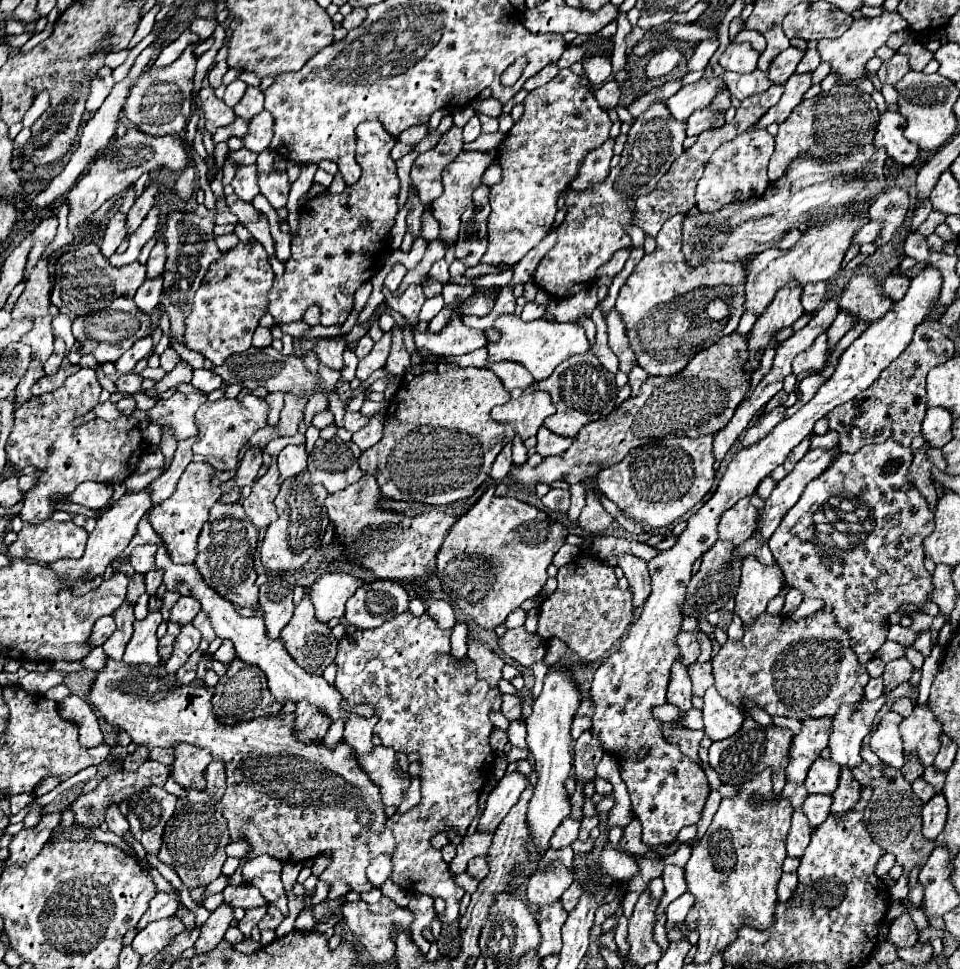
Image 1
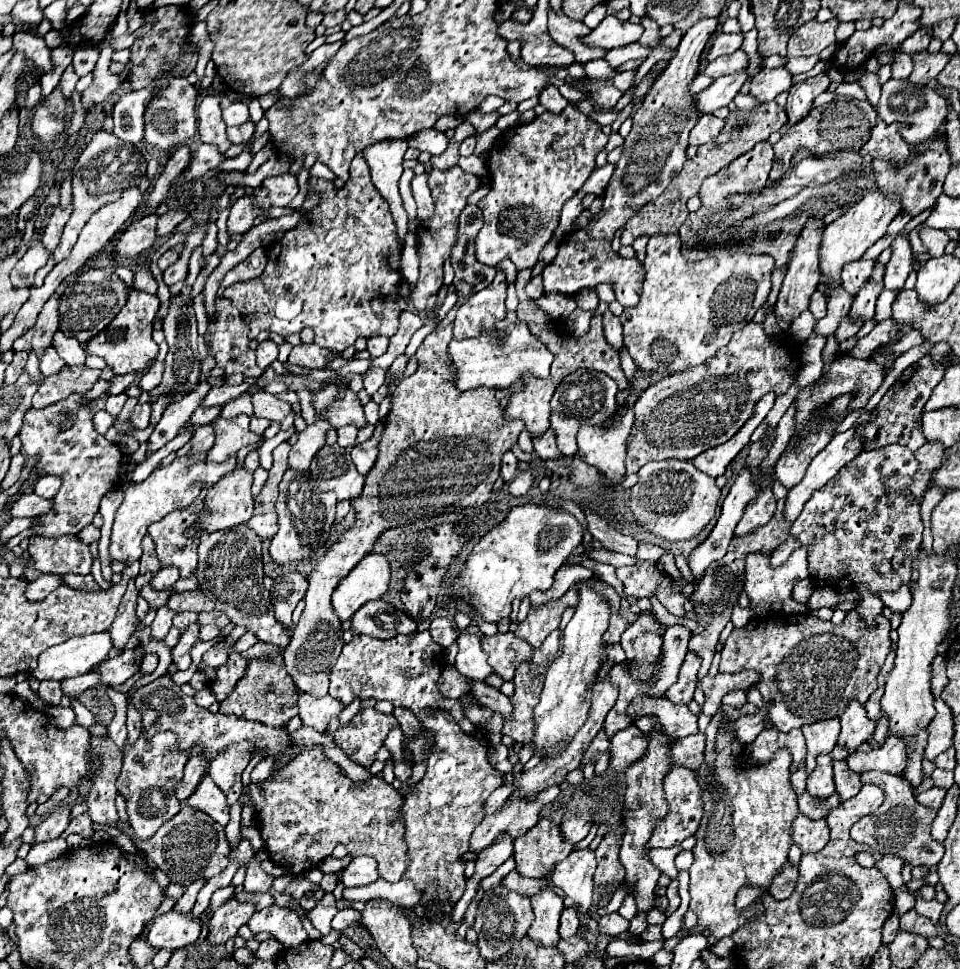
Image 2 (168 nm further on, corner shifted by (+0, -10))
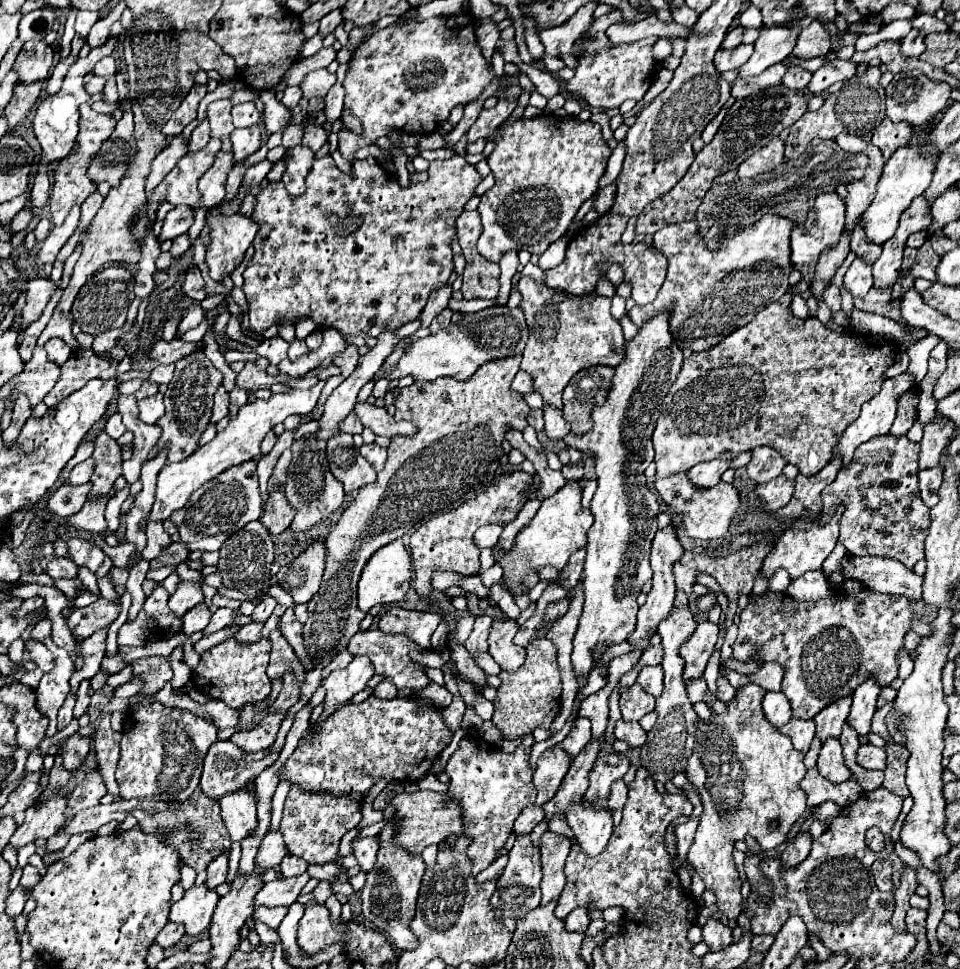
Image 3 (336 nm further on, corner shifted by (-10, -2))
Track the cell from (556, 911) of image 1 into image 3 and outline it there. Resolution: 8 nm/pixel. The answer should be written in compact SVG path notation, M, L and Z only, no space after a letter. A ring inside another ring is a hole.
M545 831L541 837L541 865L543 865L543 879L541 879L541 905L545 907L547 903L559 899L563 885L565 885L565 875L563 875L563 863L571 851L571 841L563 835Z

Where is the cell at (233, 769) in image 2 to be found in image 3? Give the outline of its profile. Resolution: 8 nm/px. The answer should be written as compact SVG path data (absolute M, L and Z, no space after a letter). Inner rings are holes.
M271 713L255 729L233 733L231 741L245 753L257 753L261 749L269 749L277 737L283 717L285 717L285 713Z

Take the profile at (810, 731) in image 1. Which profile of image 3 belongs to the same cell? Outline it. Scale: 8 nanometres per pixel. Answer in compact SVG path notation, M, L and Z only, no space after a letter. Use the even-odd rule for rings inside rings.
M851 697L847 699L839 699L839 703L831 703L831 707L825 707L819 715L815 715L815 723L817 723L817 739L823 743L829 737L839 739L843 725L847 723L849 717L849 709L851 709Z

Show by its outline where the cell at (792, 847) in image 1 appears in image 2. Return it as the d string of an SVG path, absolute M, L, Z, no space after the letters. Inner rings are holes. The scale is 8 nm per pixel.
M797 815L793 821L793 841L803 849L803 853L821 851L821 847L829 841L829 827L823 819L809 819L805 815Z

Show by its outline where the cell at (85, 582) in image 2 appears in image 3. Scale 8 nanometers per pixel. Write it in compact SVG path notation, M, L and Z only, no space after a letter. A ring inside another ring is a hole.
M55 557L47 565L47 573L57 581L57 579L79 579L79 567L71 563L67 557Z

